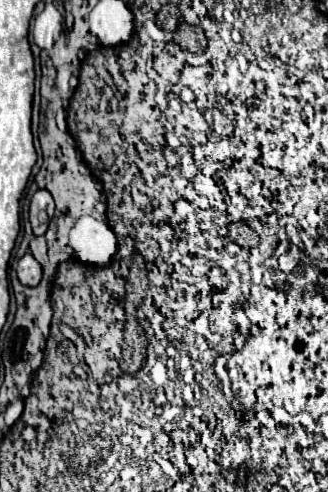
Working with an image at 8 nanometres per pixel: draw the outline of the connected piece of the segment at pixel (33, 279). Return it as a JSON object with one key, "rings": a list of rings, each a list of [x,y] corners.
{"rings":[[[26,253],[26,255],[18,261],[16,273],[18,273],[20,283],[26,285],[26,287],[36,287],[36,285],[40,283],[40,279],[42,279],[42,267],[40,267],[40,263],[32,257],[32,253]]]}

